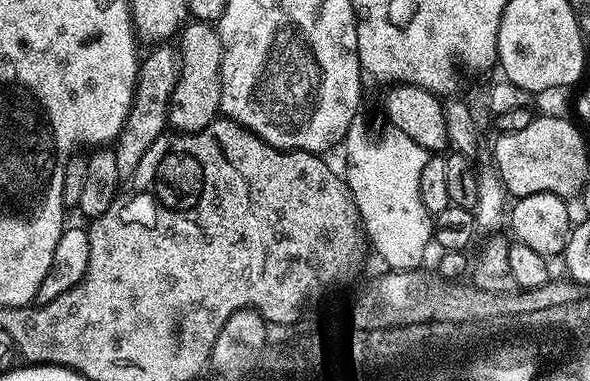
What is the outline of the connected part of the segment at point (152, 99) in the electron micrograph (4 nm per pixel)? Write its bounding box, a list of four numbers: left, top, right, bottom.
[113,45,179,177]

